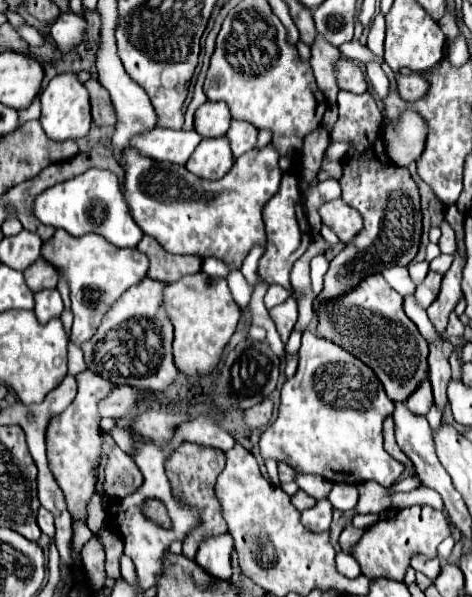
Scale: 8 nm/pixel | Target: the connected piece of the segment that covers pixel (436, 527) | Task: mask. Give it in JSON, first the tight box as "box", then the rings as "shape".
{"box":[353,505,449,581],"shape":[[[413,505],[407,509],[399,509],[395,517],[381,519],[357,541],[353,549],[353,557],[361,565],[365,577],[387,577],[395,581],[403,581],[405,571],[409,569],[413,555],[437,557],[437,545],[449,535],[449,521],[443,511],[437,511],[429,505]]]}

